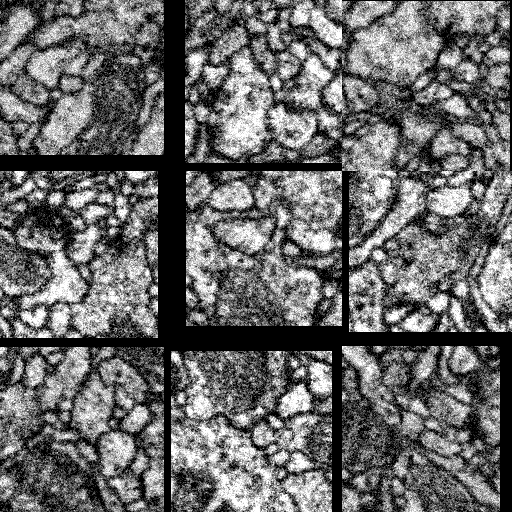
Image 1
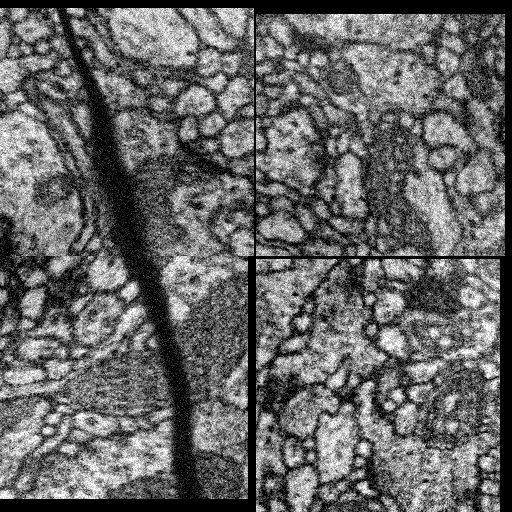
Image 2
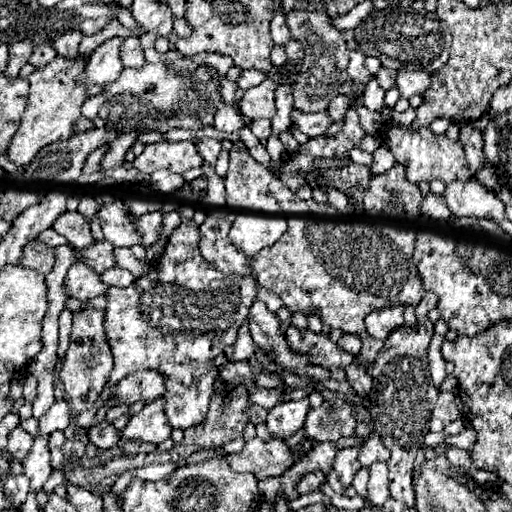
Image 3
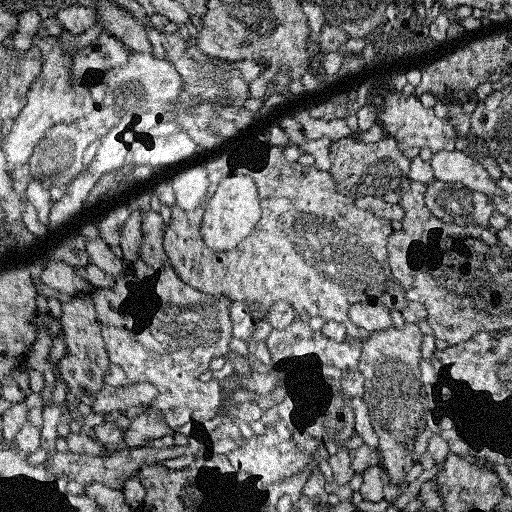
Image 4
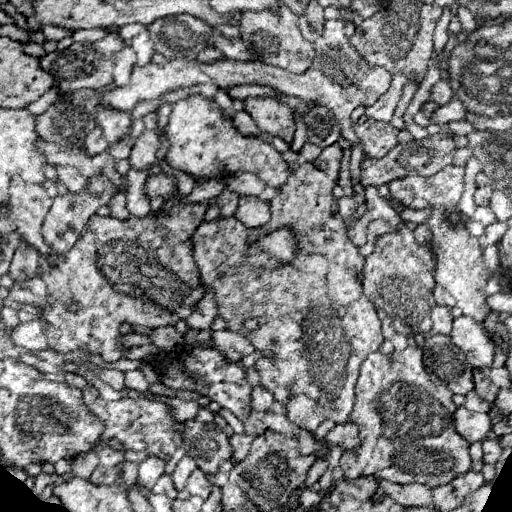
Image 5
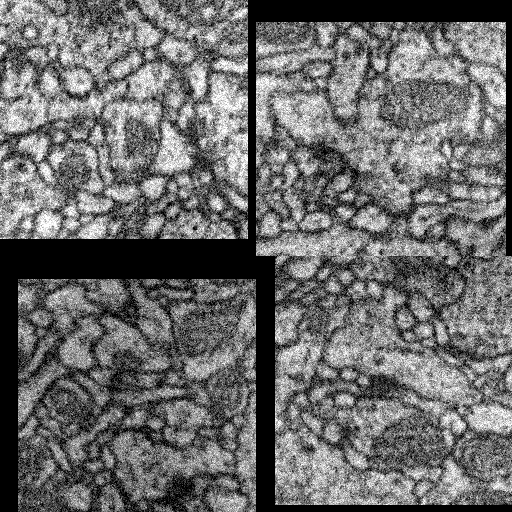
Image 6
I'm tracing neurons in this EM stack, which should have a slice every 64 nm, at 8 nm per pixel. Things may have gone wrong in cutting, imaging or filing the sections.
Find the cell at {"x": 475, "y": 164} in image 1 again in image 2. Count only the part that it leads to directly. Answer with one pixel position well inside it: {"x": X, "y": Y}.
{"x": 82, "y": 116}

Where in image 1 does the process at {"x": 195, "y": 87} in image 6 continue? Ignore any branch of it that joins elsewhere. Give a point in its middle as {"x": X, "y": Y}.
{"x": 207, "y": 480}

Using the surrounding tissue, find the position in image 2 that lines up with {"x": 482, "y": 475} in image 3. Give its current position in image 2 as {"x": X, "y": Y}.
{"x": 28, "y": 458}

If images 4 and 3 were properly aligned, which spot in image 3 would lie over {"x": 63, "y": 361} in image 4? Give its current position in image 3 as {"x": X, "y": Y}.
{"x": 62, "y": 368}

